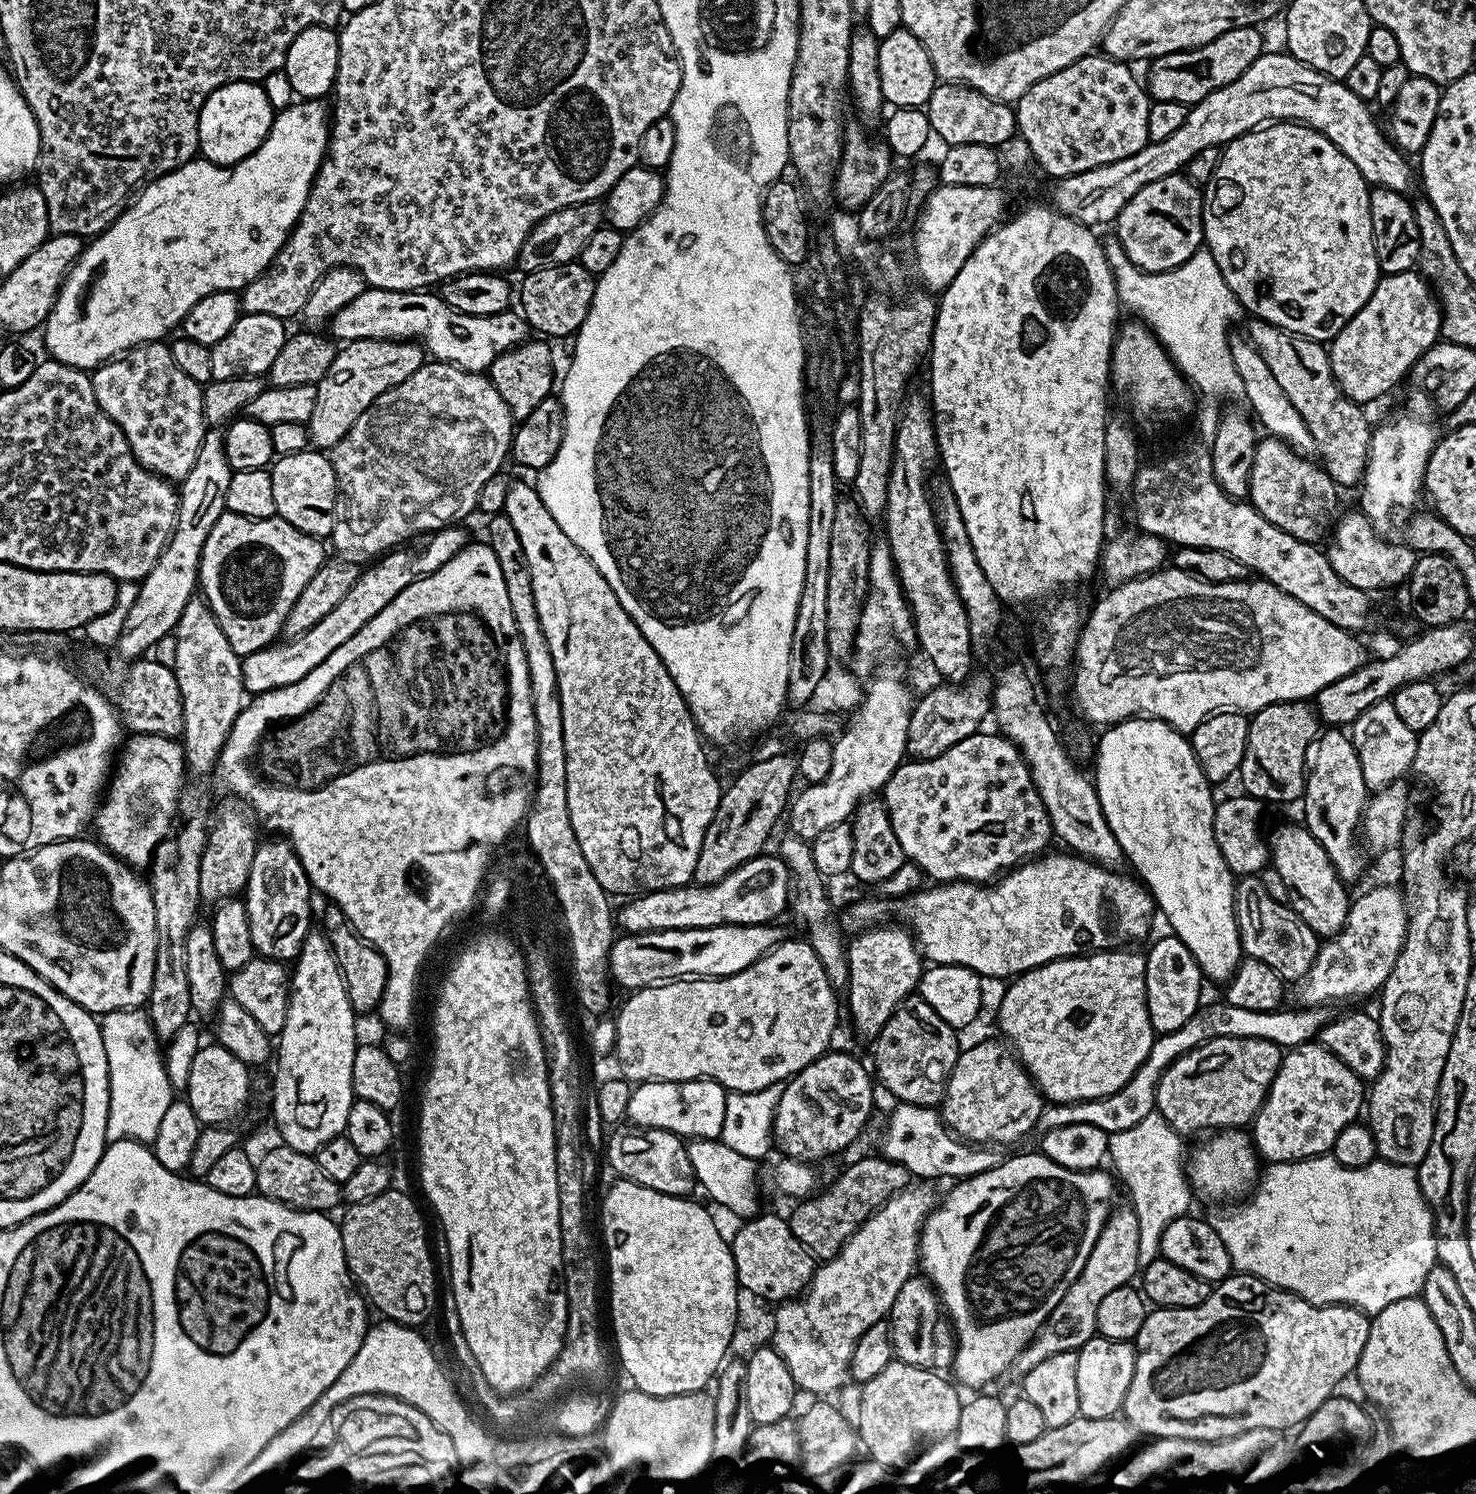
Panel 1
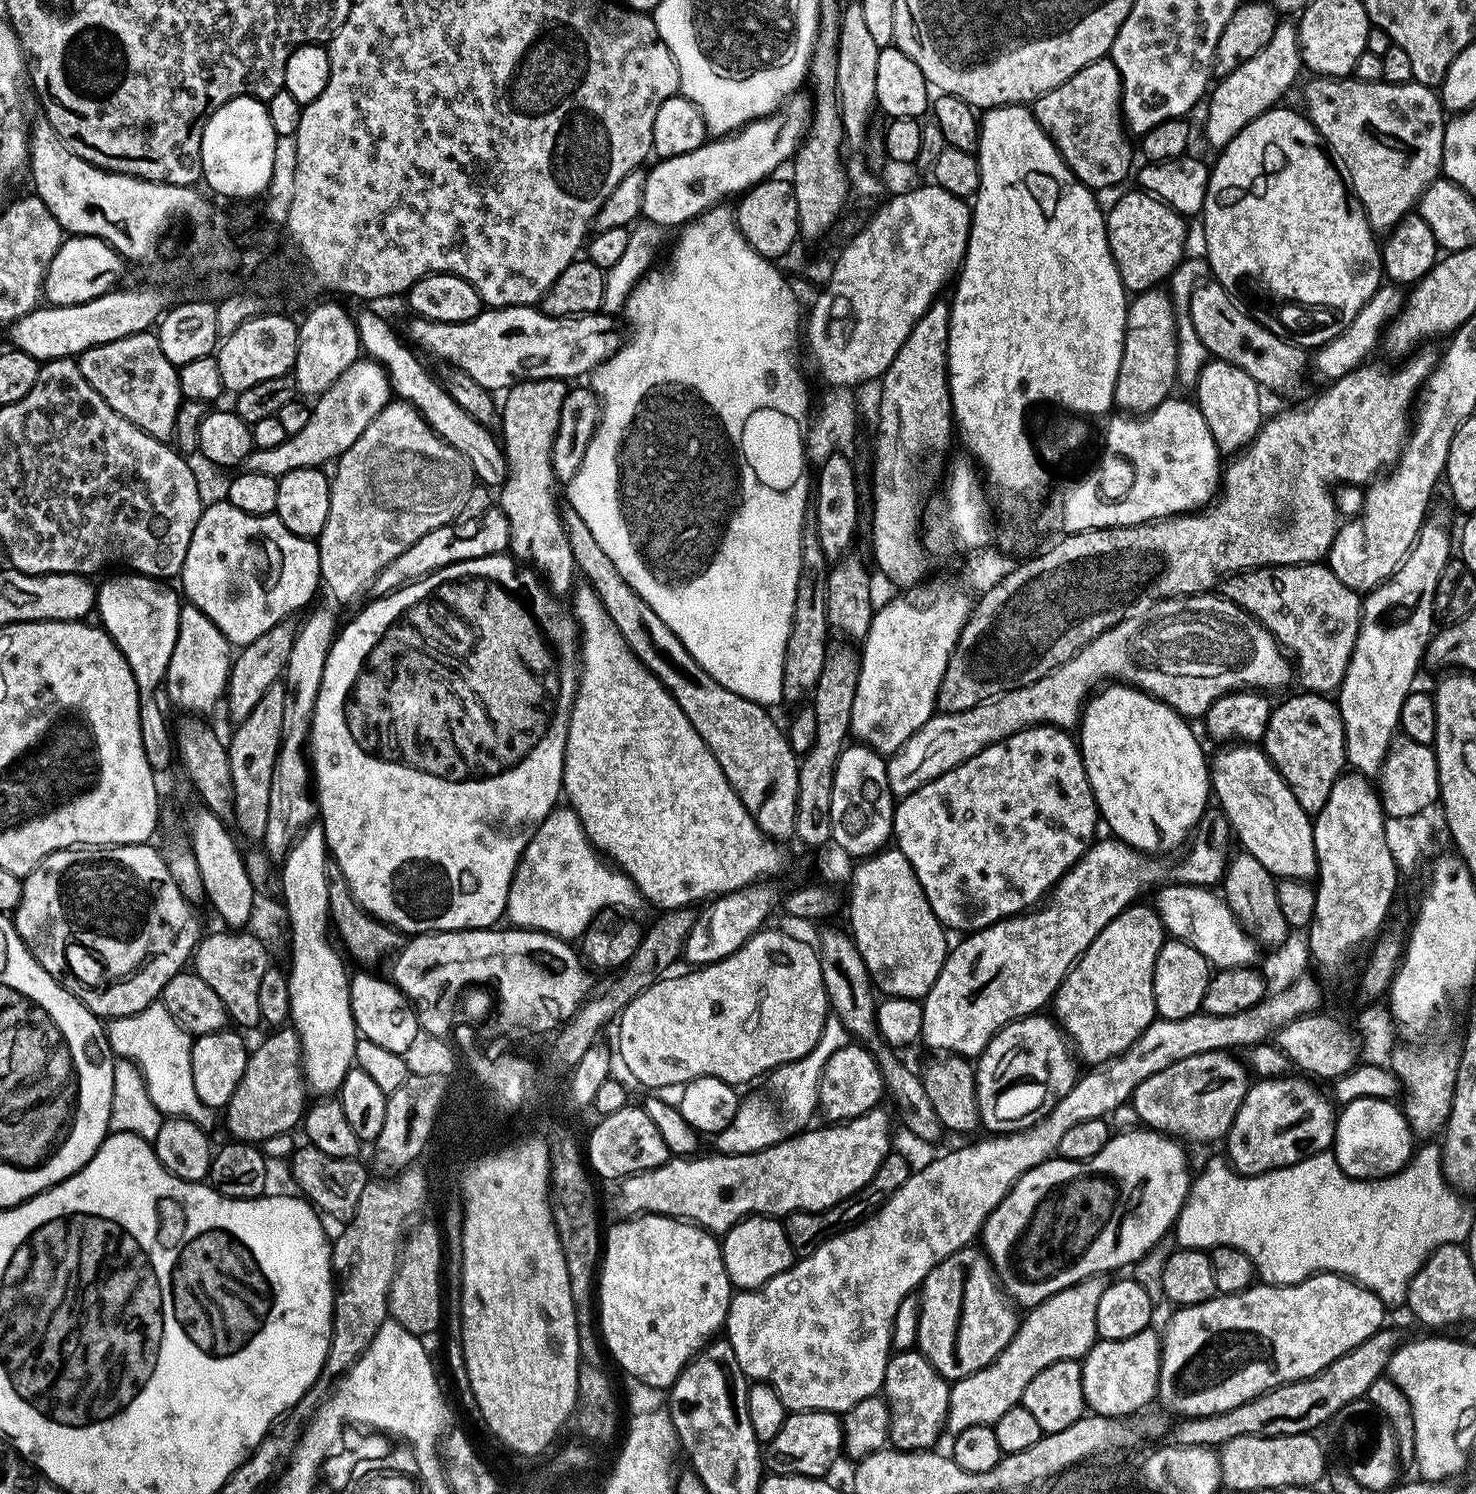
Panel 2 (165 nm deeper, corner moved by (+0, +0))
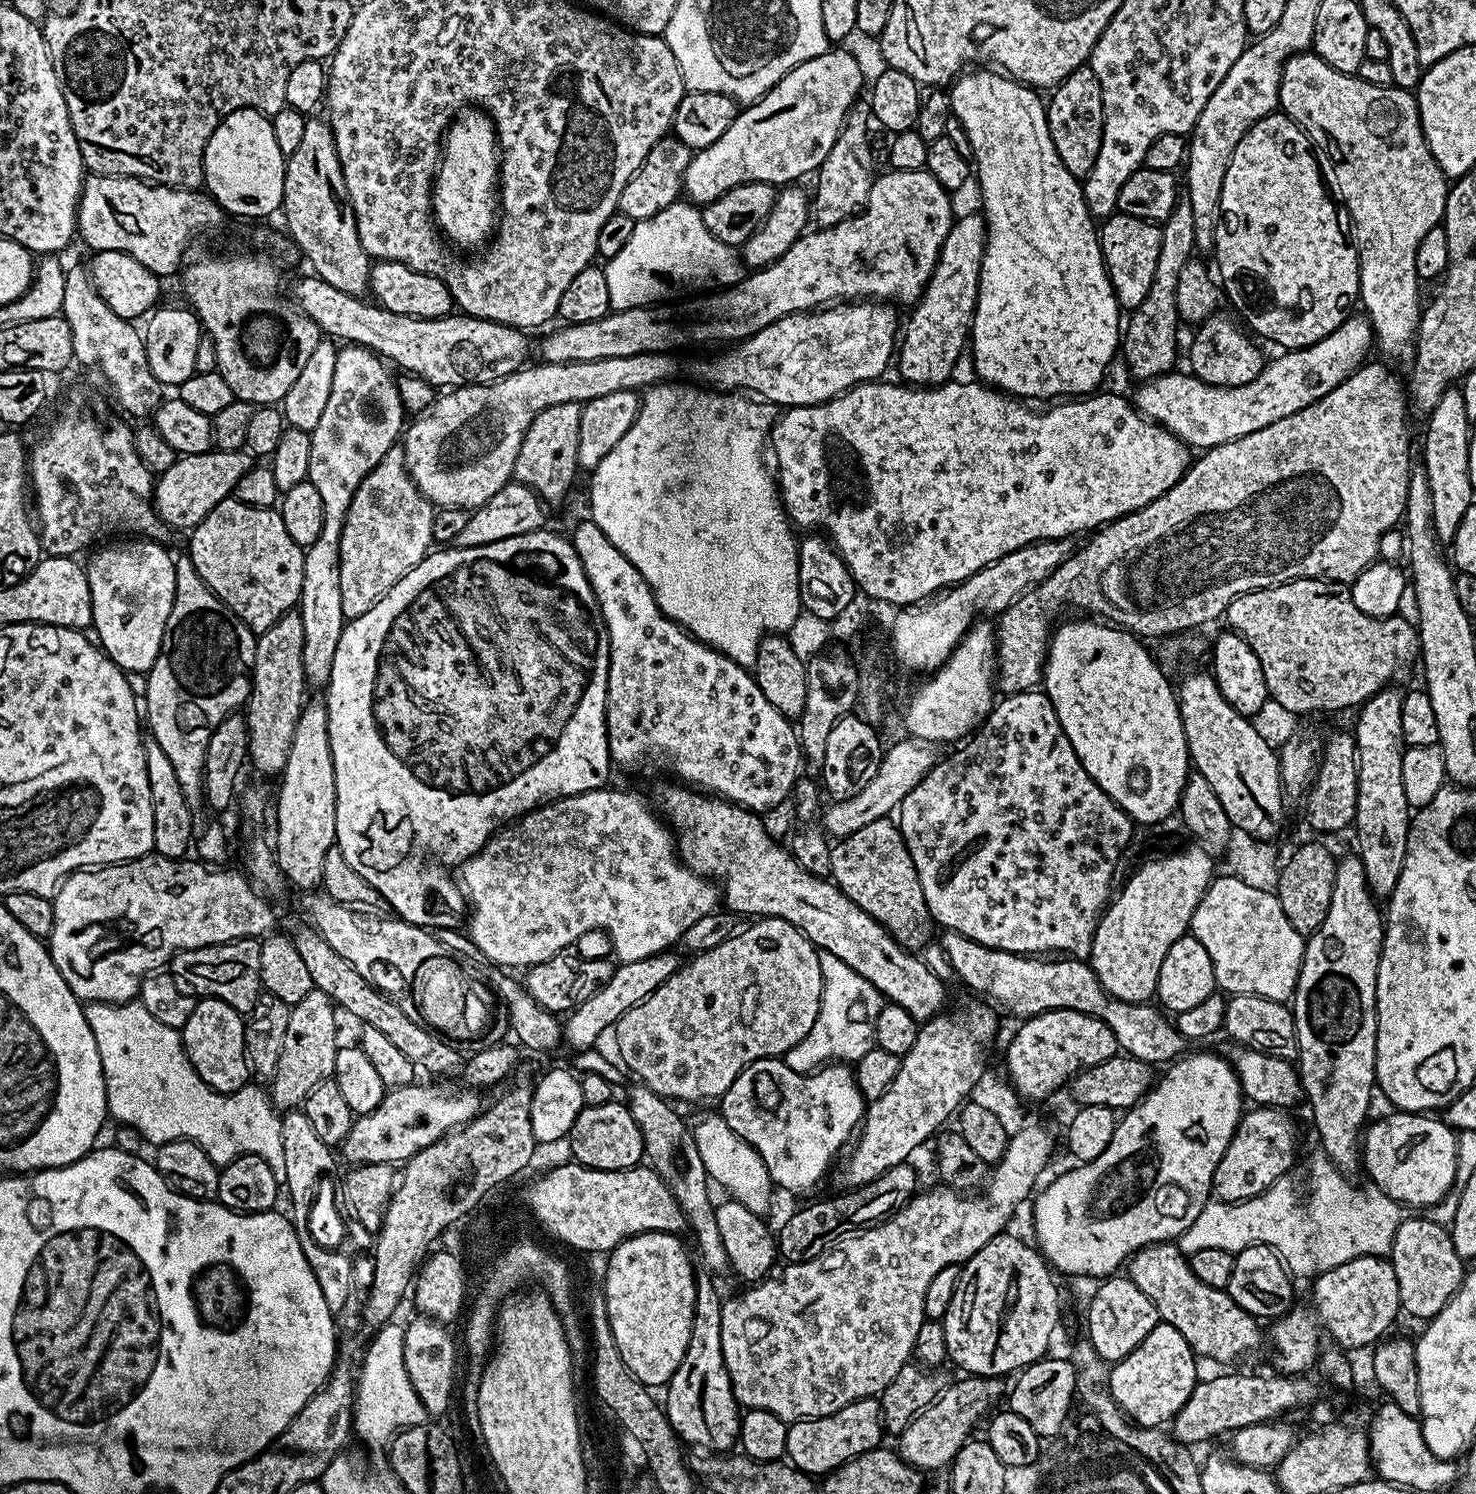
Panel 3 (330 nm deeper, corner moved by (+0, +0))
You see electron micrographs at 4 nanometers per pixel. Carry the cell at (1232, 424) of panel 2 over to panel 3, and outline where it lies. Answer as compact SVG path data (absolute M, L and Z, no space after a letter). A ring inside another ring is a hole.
M1220 315L1209 316L1195 329L1196 337L1188 348L1191 375L1210 386L1223 388L1237 388L1246 382L1254 382L1254 378L1258 378L1258 374L1264 369L1266 356L1256 349L1257 341L1243 327L1240 329L1230 317Z

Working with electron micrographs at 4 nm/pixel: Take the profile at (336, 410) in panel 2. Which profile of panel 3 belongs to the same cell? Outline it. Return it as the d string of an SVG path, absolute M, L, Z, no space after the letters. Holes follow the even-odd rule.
M213 450L197 456L180 456L170 470L159 473L154 484L156 513L169 529L191 530L218 506L218 502L229 499L238 486L238 478L254 466L254 460L247 451L221 452Z

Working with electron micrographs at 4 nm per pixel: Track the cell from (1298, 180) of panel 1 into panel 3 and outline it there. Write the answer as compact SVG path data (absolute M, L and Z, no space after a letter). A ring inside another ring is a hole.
M1277 110L1271 116L1264 116L1257 124L1250 126L1247 134L1240 139L1230 158L1230 166L1226 170L1226 182L1222 182L1220 217L1216 223L1216 246L1214 249L1216 264L1224 276L1236 276L1239 272L1253 272L1258 279L1264 280L1264 284L1268 288L1260 288L1257 292L1236 292L1233 294L1232 300L1236 303L1237 310L1248 319L1247 327L1257 337L1265 336L1266 339L1281 344L1279 347L1284 350L1308 348L1311 344L1317 344L1319 340L1326 338L1342 323L1344 317L1349 315L1350 308L1348 306L1352 303L1355 305L1360 295L1360 259L1356 253L1352 234L1352 219L1348 217L1348 208L1337 193L1336 180L1332 177L1331 167L1324 162L1319 164L1315 155L1317 156L1317 153L1314 151L1313 142L1308 135L1289 116L1284 115L1283 111Z

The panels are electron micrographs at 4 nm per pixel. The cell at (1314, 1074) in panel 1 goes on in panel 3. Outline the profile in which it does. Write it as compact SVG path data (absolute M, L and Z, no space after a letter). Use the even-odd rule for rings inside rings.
M1256 1106L1251 1110L1253 1112L1245 1111L1241 1115L1234 1130L1234 1138L1230 1138L1230 1146L1226 1146L1226 1154L1222 1154L1222 1162L1218 1162L1212 1179L1212 1196L1231 1204L1237 1204L1240 1200L1249 1200L1265 1192L1271 1184L1293 1171L1292 1163L1296 1160L1296 1124L1288 1117L1289 1113L1283 1108L1267 1106Z

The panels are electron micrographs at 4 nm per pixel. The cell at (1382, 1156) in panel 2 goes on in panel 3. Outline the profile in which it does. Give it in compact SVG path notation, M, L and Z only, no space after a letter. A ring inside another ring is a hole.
M1415 1112L1391 1113L1393 1116L1384 1116L1381 1120L1373 1119L1362 1133L1362 1168L1368 1171L1373 1185L1385 1192L1391 1200L1396 1200L1401 1206L1413 1204L1413 1209L1424 1210L1435 1206L1453 1191L1456 1184L1456 1137L1457 1133L1444 1123L1443 1119L1433 1118L1428 1114Z

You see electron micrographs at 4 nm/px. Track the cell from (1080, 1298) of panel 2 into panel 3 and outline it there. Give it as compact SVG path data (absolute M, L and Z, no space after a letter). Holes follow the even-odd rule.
M973 1376L960 1379L964 1380L958 1381L957 1384L949 1383L936 1397L936 1401L925 1408L924 1411L919 1412L917 1416L913 1416L908 1423L908 1429L899 1433L900 1446L898 1446L898 1453L908 1465L912 1465L919 1470L927 1470L926 1468L947 1469L953 1458L958 1454L960 1447L968 1443L973 1435L972 1427L980 1419L983 1421L989 1415L988 1407L1000 1395L1001 1399L1006 1392L1006 1388L1000 1385L1003 1383L996 1378Z

